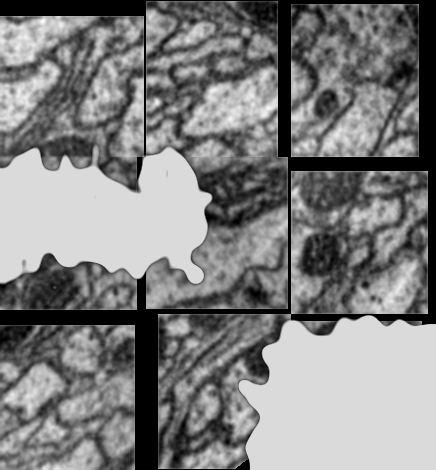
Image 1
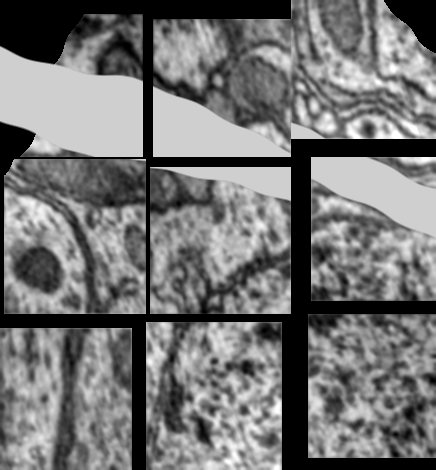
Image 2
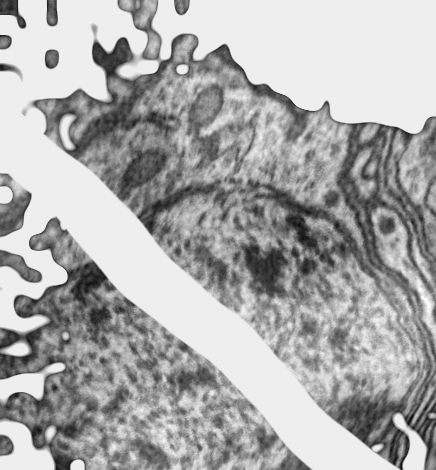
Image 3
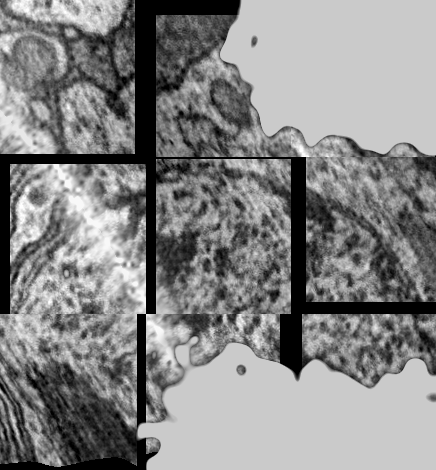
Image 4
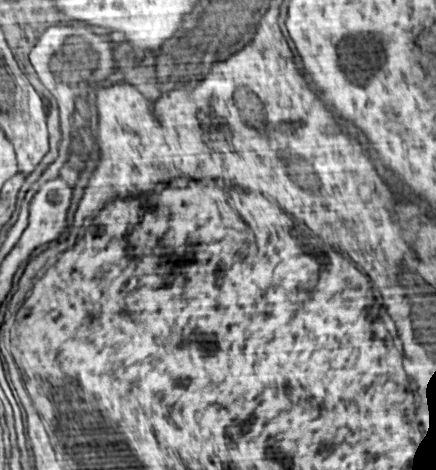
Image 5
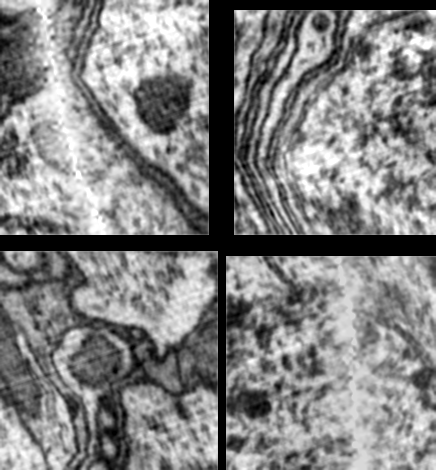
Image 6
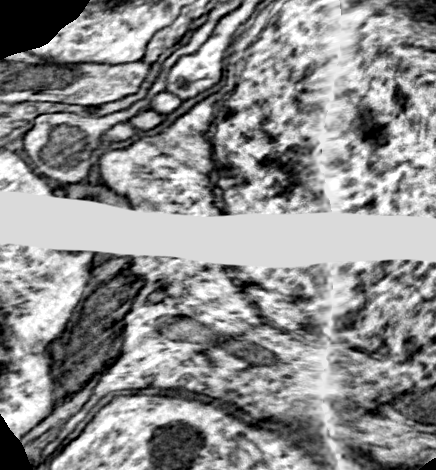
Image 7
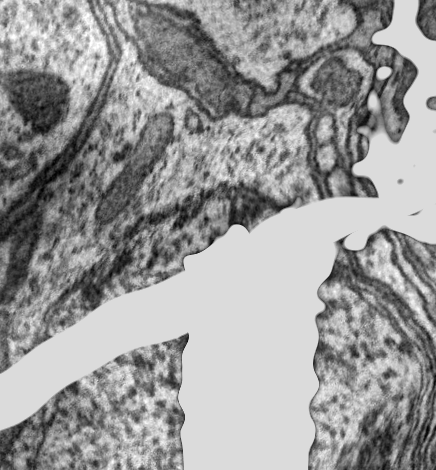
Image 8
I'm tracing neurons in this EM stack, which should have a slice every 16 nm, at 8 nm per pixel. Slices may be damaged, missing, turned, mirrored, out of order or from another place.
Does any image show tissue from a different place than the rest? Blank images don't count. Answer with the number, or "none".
1

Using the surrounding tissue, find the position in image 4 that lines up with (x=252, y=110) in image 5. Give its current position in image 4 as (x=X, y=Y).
(x=233, y=106)

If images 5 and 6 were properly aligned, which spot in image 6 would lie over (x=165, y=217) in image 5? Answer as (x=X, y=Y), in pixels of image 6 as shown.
(x=432, y=34)

